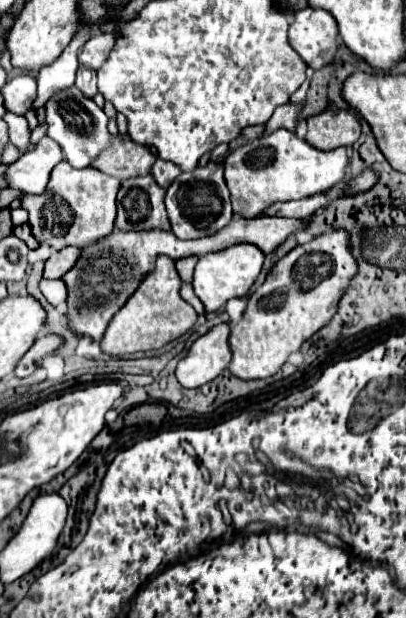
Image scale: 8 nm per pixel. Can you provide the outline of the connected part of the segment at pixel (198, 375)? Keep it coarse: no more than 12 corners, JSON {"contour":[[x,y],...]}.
{"contour":[[229,325],[199,337],[175,375],[185,389],[213,381],[231,361]]}

